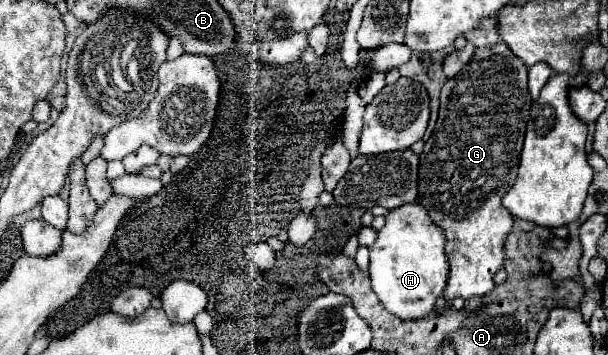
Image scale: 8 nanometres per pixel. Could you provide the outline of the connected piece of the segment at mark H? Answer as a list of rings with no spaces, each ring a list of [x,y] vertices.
[[[408,203],[386,213],[386,225],[370,247],[370,279],[374,293],[392,315],[420,319],[432,311],[448,283],[450,265],[444,245],[444,231],[428,217],[428,211],[420,203]]]

